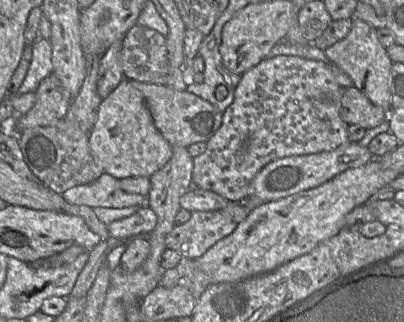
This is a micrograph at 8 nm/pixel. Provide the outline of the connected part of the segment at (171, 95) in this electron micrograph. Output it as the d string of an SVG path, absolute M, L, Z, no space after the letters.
M130 81L142 93L154 125L172 147L189 147L197 142L207 142L222 124L223 112L187 90L176 91L167 85Z

